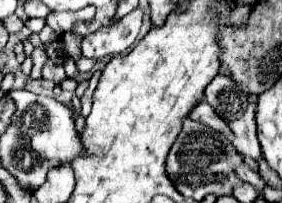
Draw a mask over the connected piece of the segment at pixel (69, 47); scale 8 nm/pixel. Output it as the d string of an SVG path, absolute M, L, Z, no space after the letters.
M66 32L66 34L62 36L62 42L64 42L64 46L66 46L66 56L68 56L68 58L72 58L72 60L78 60L78 58L80 58L80 40L82 40L82 38L72 36L70 32Z

